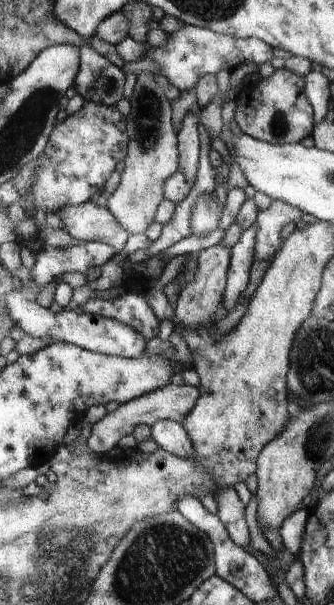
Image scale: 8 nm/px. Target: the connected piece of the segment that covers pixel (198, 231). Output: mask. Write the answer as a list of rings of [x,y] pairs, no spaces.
[[[215,190],[203,192],[197,202],[193,204],[191,218],[189,218],[189,228],[191,236],[204,236],[213,230],[218,230],[223,218],[223,206],[221,205]]]

